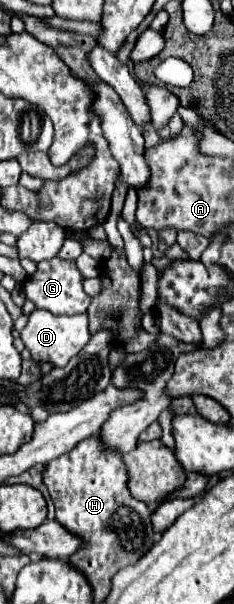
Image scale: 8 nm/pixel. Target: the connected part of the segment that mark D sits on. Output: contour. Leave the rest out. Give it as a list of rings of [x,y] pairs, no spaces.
[[[34,309],[28,325],[20,331],[20,339],[24,341],[26,349],[32,353],[34,363],[48,361],[52,367],[64,367],[80,349],[88,343],[88,315],[72,315],[72,317],[56,317],[44,309]]]

